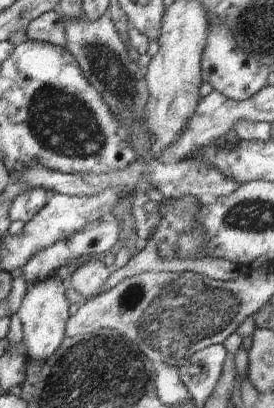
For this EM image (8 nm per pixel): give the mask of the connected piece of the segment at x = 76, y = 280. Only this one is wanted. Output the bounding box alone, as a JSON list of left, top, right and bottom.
[70,258,111,296]

